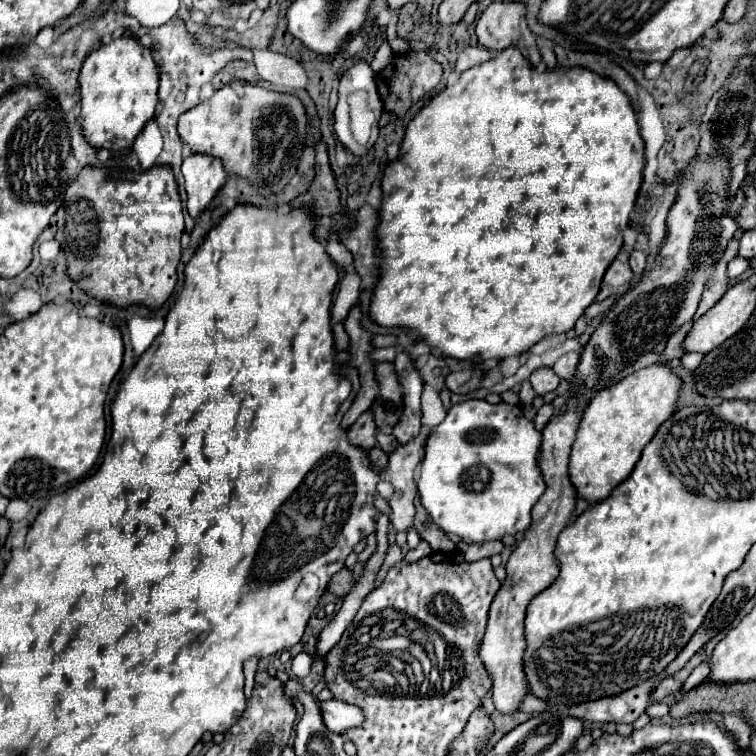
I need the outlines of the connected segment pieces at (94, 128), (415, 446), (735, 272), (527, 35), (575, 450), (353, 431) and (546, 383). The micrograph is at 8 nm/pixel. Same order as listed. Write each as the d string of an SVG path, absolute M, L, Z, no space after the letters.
M120 37L102 45L96 53L90 53L80 71L80 119L86 141L96 149L108 149L110 153L120 153L130 149L144 125L154 117L158 103L158 79L160 69L152 57L152 49L140 45L134 37Z
M422 427L420 435L416 435L410 443L400 445L396 451L388 455L388 481L394 487L394 495L388 499L390 505L390 523L396 531L406 531L414 523L414 495L416 481L414 473L422 461L424 445L430 429Z
M734 257L734 259L728 263L726 275L728 275L728 277L740 277L746 269L750 269L750 261L748 261L748 259L742 259L742 257Z
M514 1L490 3L476 23L476 35L478 43L488 51L516 47L532 63L534 69L540 63L536 37L526 25L524 3Z
M666 365L644 367L622 381L600 389L586 405L576 441L570 453L568 475L576 489L576 497L590 505L606 499L616 485L620 485L640 459L642 447L654 437L656 429L674 413L678 389L682 381Z
M366 411L348 429L348 439L352 439L352 443L356 443L356 447L360 447L364 451L370 451L376 445L374 433L376 433L376 423L372 419L372 413Z
M542 367L530 375L530 383L532 383L536 395L544 395L548 391L554 391L560 385L560 377L552 369Z

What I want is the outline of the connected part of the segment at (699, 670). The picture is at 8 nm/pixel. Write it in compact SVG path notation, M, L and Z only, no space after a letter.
M702 662L692 671L688 679L685 681L681 692L675 695L674 698L677 699L679 696L681 697L681 695L686 693L686 691L690 691L690 689L693 689L696 685L699 685L708 676L709 671L710 668L708 662Z

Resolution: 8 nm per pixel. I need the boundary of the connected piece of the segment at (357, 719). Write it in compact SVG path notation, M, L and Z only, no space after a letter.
M320 701L320 713L324 725L332 733L344 733L350 727L358 727L364 721L364 713L360 707L350 705L346 701Z

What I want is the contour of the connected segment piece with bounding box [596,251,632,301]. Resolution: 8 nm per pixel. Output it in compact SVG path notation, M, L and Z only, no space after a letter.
M620 251L618 257L612 261L612 265L608 267L608 271L604 273L602 279L602 289L598 293L598 301L604 301L606 297L620 293L622 289L626 289L632 283L632 269L628 267L628 255L626 251Z

